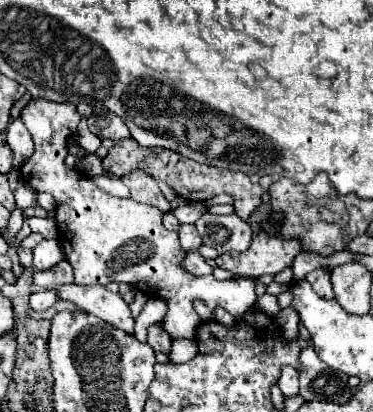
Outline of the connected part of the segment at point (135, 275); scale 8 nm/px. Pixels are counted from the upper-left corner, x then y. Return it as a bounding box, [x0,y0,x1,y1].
[20,99,254,339]

